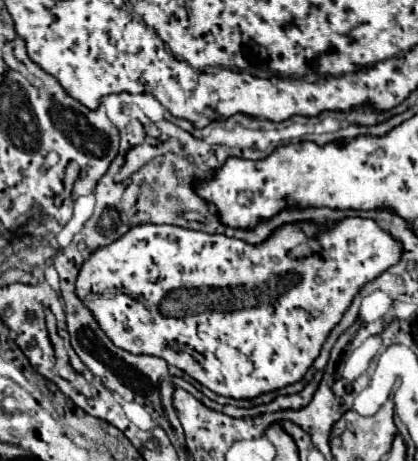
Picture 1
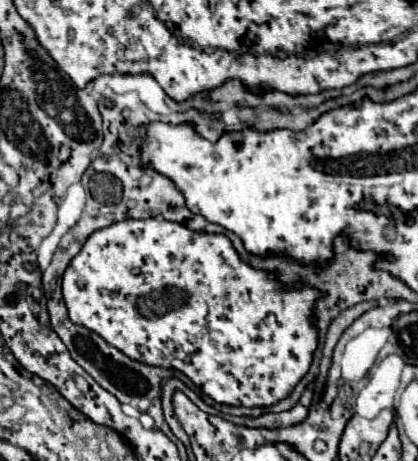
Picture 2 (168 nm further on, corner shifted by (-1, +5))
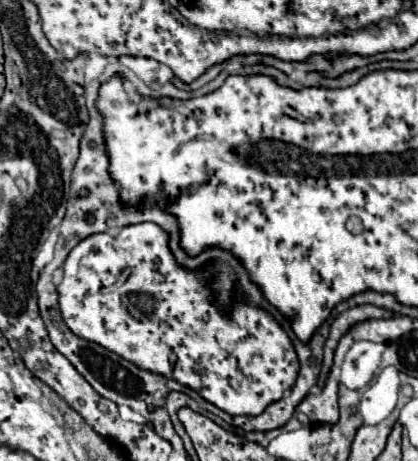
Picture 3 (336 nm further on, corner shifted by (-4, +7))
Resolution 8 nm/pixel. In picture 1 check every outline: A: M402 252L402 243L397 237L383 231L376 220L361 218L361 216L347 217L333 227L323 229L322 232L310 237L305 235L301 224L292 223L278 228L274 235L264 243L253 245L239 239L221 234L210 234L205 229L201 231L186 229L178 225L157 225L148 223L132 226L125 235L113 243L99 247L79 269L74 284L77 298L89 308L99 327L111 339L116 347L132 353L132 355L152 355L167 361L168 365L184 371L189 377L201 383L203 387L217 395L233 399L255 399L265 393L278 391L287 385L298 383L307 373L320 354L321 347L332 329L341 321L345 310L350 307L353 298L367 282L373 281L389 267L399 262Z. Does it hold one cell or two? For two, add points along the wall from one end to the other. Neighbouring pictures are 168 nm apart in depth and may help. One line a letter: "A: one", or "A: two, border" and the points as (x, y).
A: one

